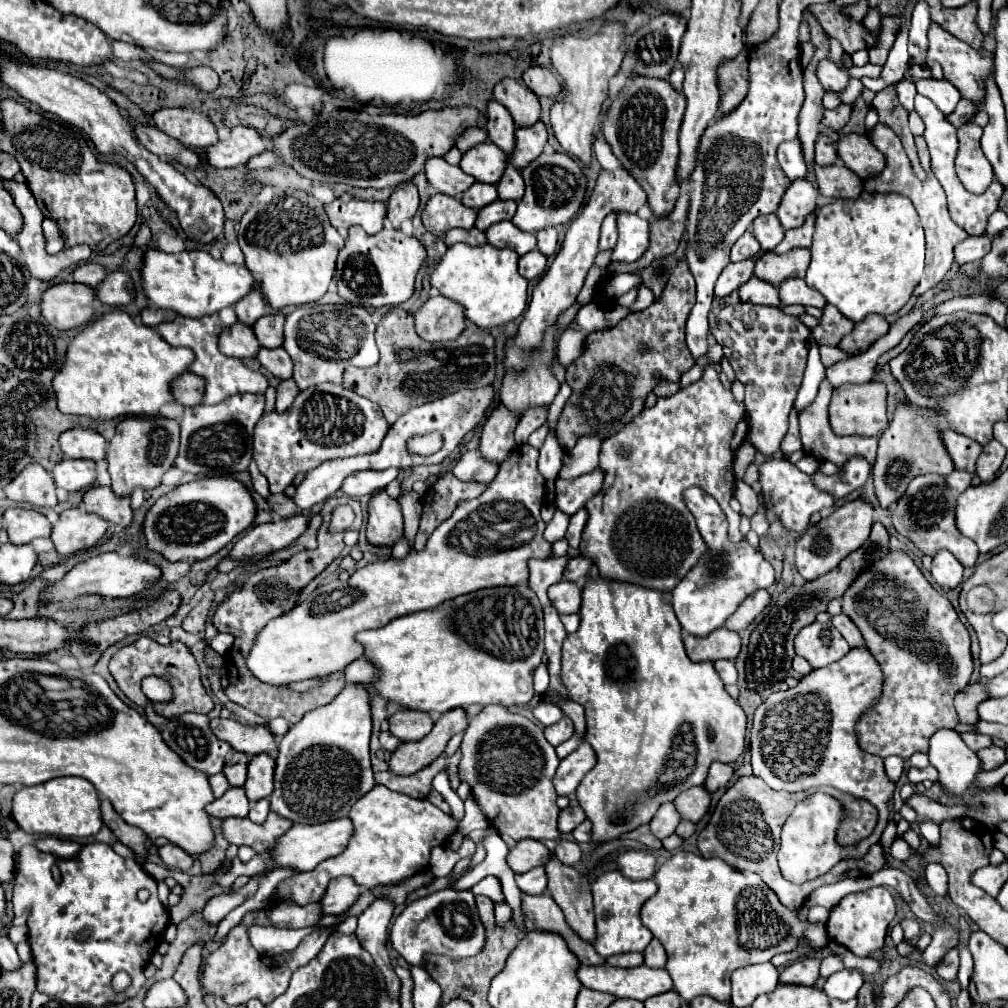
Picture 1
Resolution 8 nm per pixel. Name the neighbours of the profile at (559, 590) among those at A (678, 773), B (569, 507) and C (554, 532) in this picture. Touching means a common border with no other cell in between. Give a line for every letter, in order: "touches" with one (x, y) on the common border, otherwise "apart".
A: touches (580, 598)
B: apart
C: apart

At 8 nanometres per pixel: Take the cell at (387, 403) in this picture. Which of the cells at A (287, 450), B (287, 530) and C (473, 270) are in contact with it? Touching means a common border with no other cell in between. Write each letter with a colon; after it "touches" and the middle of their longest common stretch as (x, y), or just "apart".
A: touches (370, 400)
B: apart
C: touches (479, 326)

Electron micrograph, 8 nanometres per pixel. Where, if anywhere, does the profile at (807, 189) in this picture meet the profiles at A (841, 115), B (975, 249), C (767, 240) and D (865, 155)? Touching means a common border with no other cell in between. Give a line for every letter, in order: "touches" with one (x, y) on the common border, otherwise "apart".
A: apart
B: apart
C: touches (780, 221)
D: apart

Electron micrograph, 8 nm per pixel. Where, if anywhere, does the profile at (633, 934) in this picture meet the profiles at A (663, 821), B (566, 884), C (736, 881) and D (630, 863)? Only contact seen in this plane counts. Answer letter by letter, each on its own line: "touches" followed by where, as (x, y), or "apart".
A: apart
B: touches (593, 912)
C: touches (643, 904)
D: touches (632, 879)

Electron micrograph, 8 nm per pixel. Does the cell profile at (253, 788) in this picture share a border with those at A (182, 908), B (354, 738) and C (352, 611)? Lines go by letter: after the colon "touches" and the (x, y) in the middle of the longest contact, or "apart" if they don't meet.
A: apart
B: touches (273, 776)
C: apart

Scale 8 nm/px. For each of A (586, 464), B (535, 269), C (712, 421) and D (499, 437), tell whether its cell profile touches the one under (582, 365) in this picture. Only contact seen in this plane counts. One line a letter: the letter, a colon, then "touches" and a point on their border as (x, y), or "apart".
A: touches (584, 435)
B: apart
C: touches (624, 425)
D: apart

